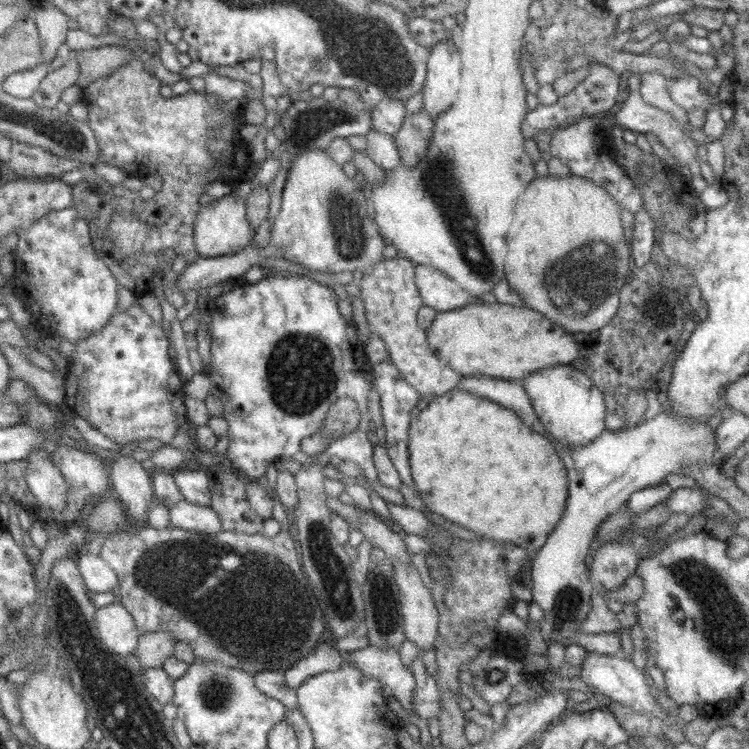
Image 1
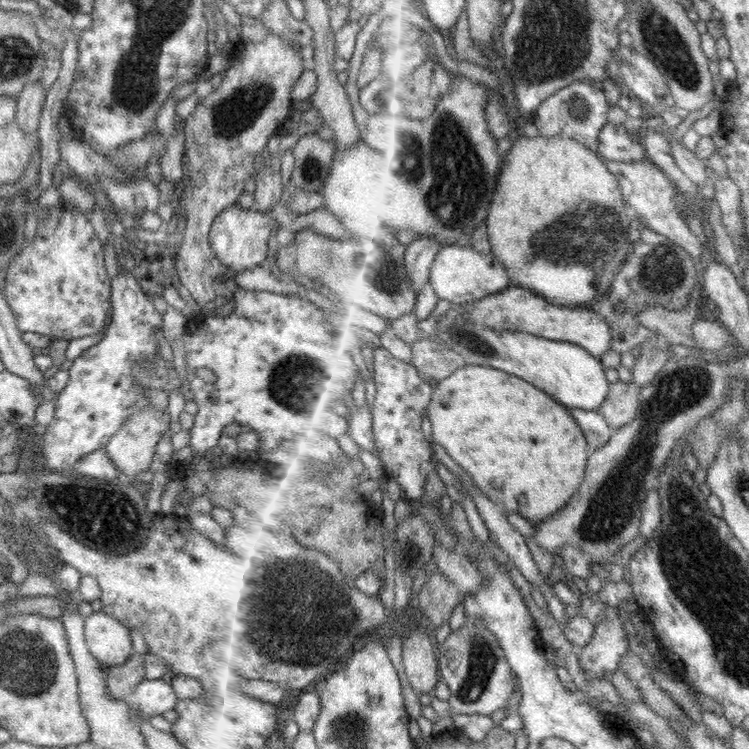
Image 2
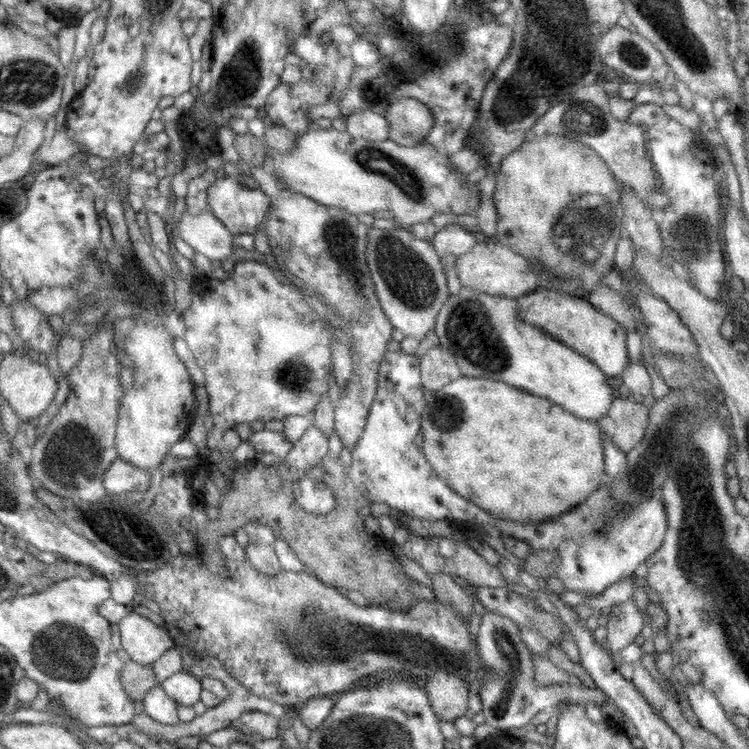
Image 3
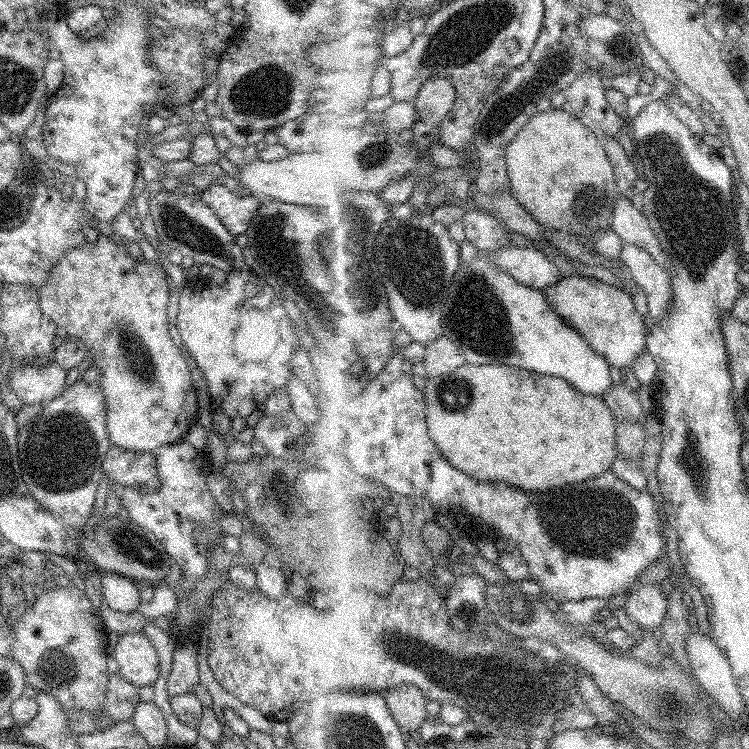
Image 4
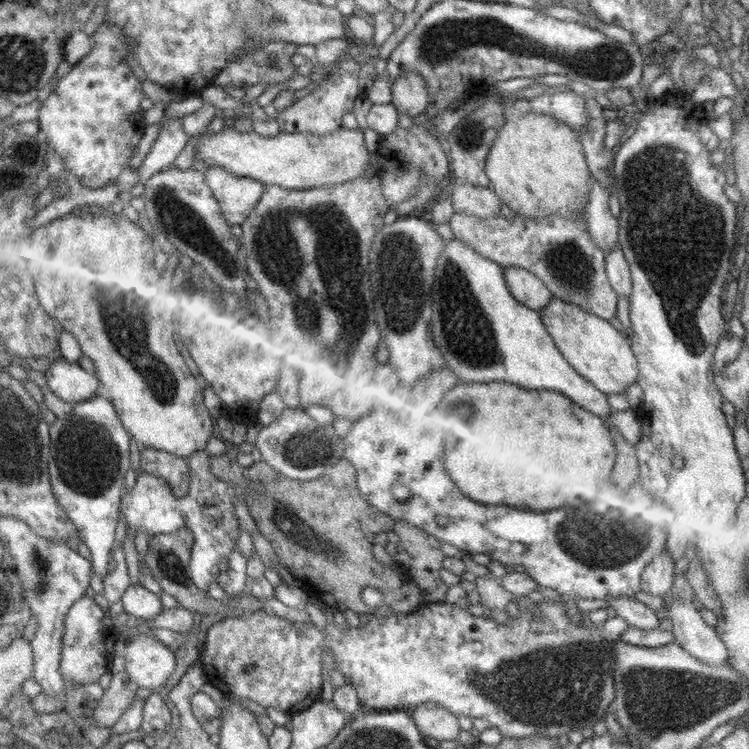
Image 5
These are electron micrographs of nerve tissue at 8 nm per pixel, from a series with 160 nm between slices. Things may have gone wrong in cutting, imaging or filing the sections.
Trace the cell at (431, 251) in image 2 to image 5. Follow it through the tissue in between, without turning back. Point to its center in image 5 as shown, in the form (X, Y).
(559, 253)

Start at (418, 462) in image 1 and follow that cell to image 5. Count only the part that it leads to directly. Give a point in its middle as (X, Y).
(544, 452)

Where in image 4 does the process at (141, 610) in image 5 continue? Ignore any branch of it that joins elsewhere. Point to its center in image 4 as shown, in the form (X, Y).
(120, 594)

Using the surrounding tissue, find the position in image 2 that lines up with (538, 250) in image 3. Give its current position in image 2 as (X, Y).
(526, 247)

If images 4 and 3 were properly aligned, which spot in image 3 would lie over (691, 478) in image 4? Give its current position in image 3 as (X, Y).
(688, 480)

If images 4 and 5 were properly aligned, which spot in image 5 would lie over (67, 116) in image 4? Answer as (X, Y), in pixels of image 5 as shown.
(76, 89)

